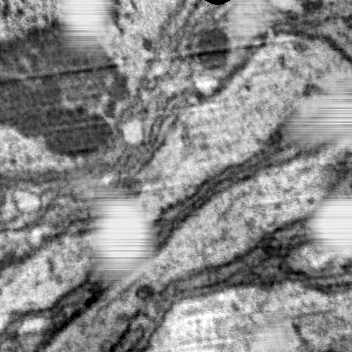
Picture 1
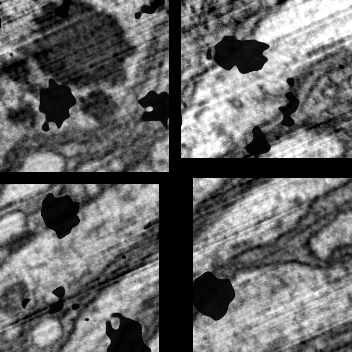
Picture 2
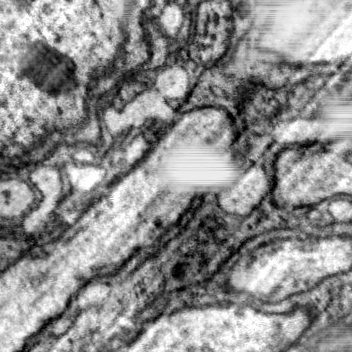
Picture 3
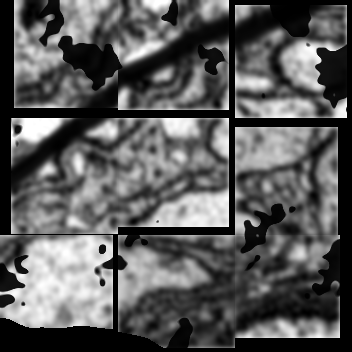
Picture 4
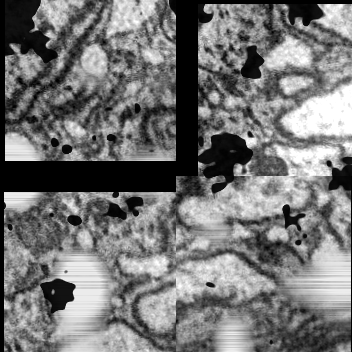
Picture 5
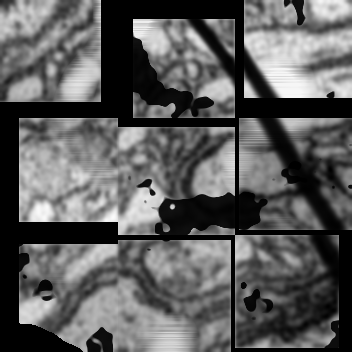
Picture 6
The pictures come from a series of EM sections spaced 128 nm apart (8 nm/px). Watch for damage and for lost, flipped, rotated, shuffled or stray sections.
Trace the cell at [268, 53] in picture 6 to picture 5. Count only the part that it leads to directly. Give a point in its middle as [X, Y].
[290, 85]

